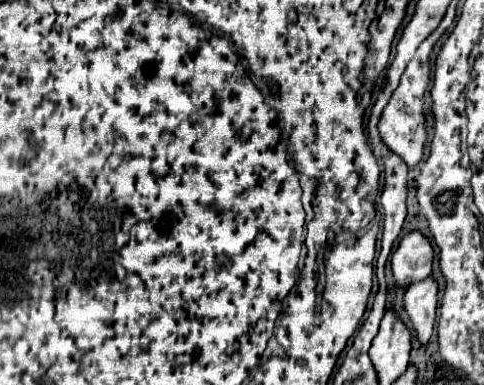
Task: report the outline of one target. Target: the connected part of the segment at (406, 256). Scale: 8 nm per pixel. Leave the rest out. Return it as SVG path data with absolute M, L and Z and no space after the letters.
M420 232L406 234L396 252L392 254L392 274L396 286L406 288L430 276L432 260L434 260L434 250L428 238L422 236Z

